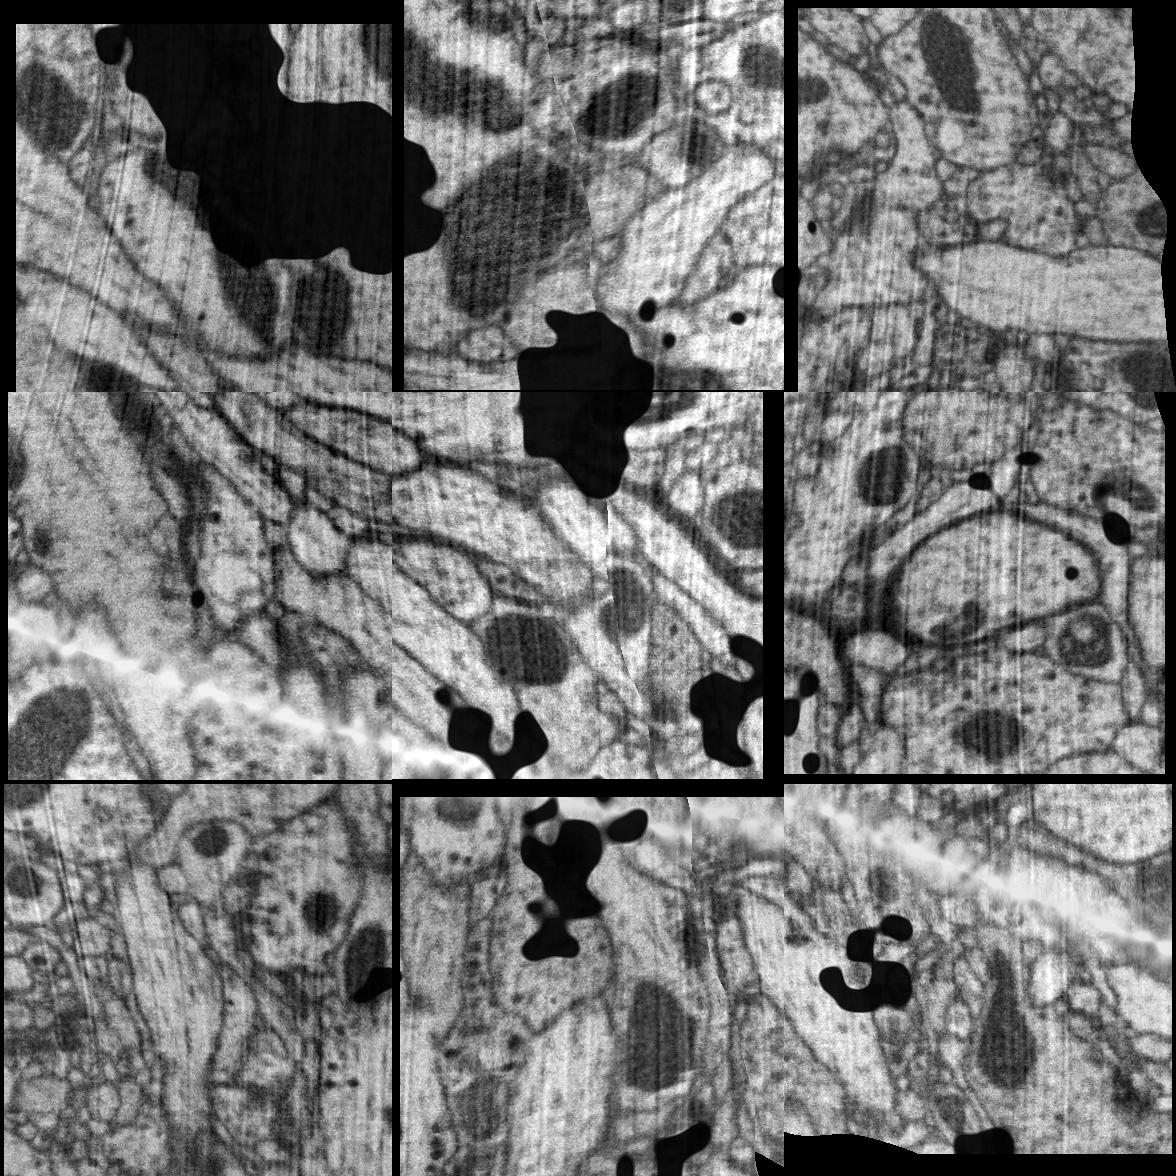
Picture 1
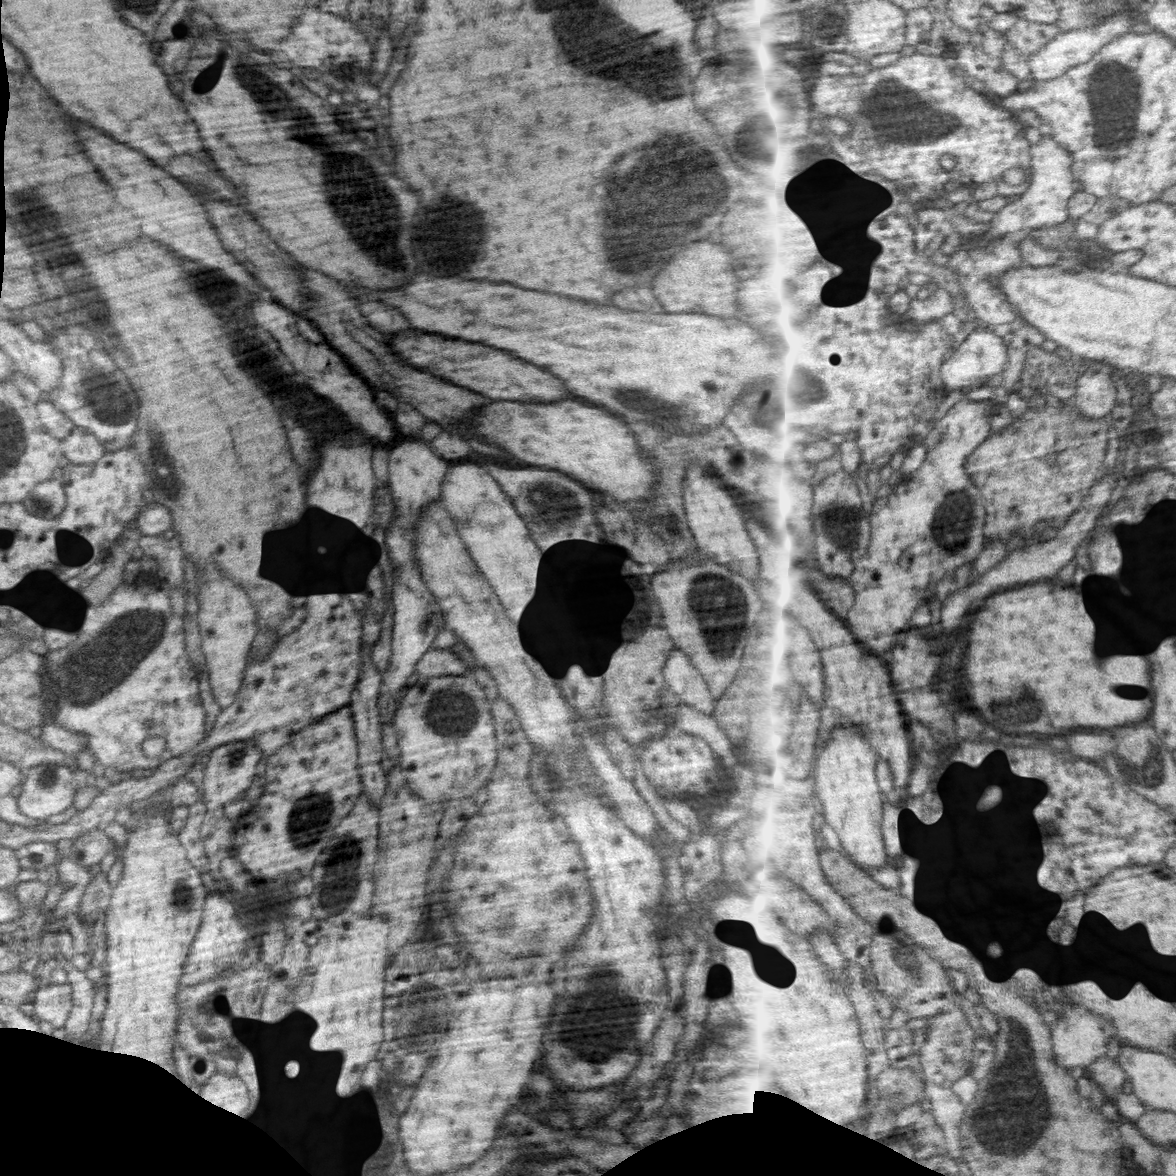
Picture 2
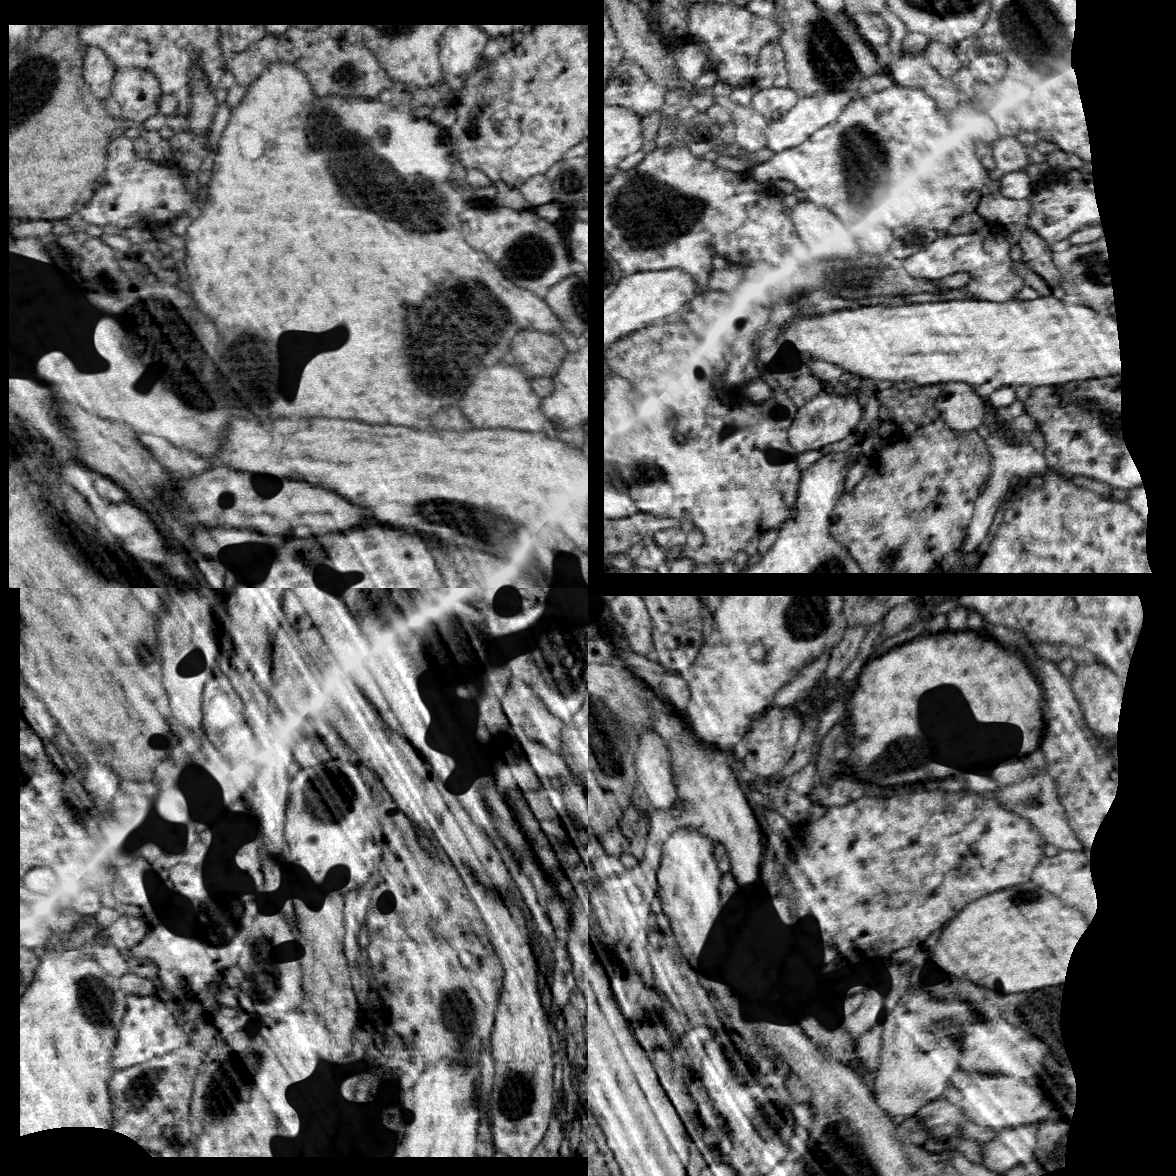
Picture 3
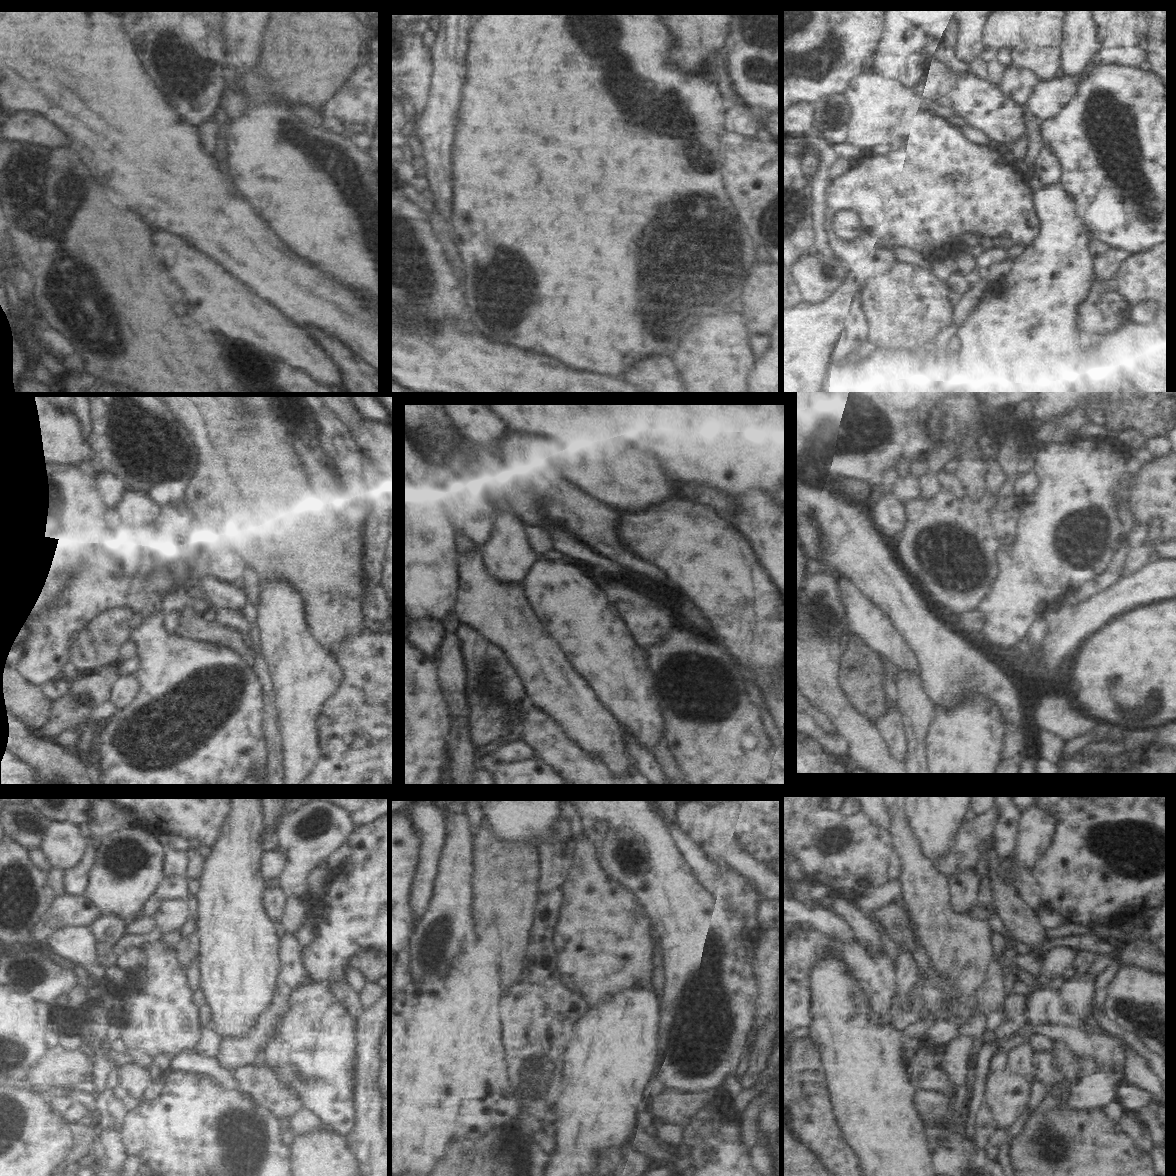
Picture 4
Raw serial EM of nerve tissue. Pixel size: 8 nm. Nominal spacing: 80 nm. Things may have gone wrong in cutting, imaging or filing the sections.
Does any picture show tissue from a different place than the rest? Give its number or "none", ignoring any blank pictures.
none

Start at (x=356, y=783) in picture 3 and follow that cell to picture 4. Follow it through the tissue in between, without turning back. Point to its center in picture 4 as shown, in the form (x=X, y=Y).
(x=520, y=807)

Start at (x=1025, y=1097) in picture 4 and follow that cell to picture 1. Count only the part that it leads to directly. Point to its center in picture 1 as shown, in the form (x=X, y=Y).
(x=959, y=1023)

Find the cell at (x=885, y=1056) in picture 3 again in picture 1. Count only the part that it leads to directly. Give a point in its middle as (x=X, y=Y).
(x=1051, y=974)

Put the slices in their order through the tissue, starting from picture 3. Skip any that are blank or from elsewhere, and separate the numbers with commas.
3, 2, 1, 4

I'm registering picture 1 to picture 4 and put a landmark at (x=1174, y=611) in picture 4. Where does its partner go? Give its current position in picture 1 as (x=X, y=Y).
(x=977, y=528)

